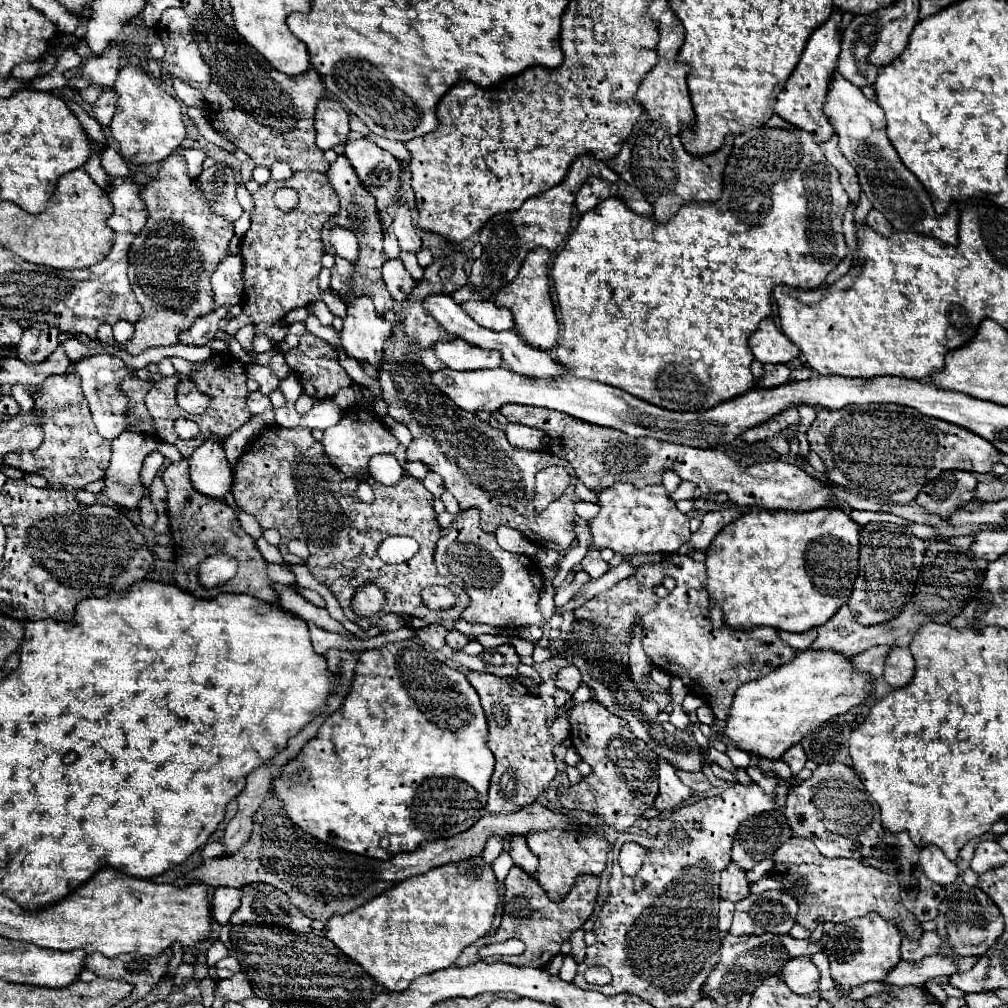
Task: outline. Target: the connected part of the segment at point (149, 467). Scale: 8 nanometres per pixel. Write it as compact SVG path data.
M153 451L151 455L145 457L143 467L141 467L141 483L143 483L145 489L151 487L151 481L153 481L153 477L159 475L163 463L165 463L165 457L159 451Z

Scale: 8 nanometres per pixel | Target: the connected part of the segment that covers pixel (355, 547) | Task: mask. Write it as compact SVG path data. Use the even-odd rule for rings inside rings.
M273 425L273 427L263 429L259 439L253 441L253 445L245 451L245 455L239 457L237 465L233 467L233 499L235 499L235 503L245 513L251 513L263 529L273 527L281 533L283 541L279 543L279 551L287 563L301 563L299 557L295 557L287 551L287 543L291 539L301 539L309 545L311 555L305 561L305 565L311 569L315 579L319 579L323 585L327 585L331 589L331 593L335 595L339 605L345 609L345 615L349 621L357 623L363 629L367 627L365 619L357 617L351 611L351 599L363 585L375 583L385 591L385 613L397 613L401 617L415 617L425 623L443 625L445 629L451 631L455 627L455 623L461 619L463 609L469 605L469 597L465 597L463 589L461 589L459 607L453 607L449 611L431 611L421 603L421 591L425 587L445 585L445 583L441 583L443 579L433 565L433 549L435 549L435 543L437 543L439 531L441 531L437 525L435 511L433 511L433 495L423 487L421 481L413 481L407 477L403 477L393 487L387 487L375 479L369 479L369 483L375 493L375 501L371 505L363 503L357 497L357 485L359 485L357 479L347 479L345 475L339 475L339 471L335 471L335 467L329 463L329 459L325 455L321 442L313 438L307 427L285 429L285 427ZM391 535L413 537L419 543L419 553L413 559L409 559L409 563L401 563L401 565L383 563L377 557L377 549L383 543L383 539L387 539Z

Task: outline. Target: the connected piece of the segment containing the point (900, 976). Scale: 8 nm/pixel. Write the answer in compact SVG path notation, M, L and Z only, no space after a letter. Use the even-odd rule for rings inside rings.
M929 955L927 959L921 959L919 963L907 963L901 961L883 983L907 987L907 985L925 985L931 979L937 977L951 977L957 973L957 961L953 957L945 955Z

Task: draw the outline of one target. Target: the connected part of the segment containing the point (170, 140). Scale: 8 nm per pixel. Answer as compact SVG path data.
M123 67L115 81L115 91L119 95L119 103L109 129L117 139L125 161L133 165L159 163L183 143L185 125L181 119L181 105L169 93L161 91L141 67Z

